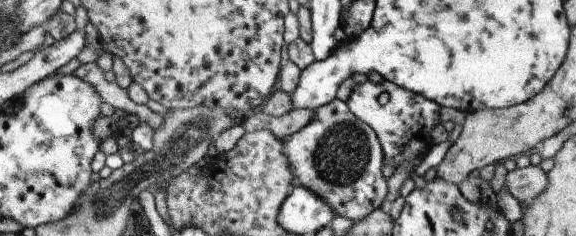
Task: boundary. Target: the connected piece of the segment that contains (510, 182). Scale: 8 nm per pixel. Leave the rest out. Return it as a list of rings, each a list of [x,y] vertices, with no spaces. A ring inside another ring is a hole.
[[[529,164],[525,168],[510,166],[504,177],[505,189],[520,203],[537,197],[545,189],[546,183],[546,173],[539,165]]]

